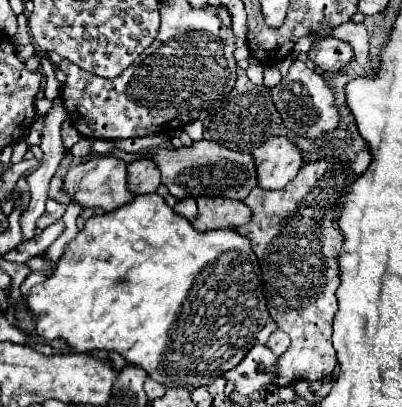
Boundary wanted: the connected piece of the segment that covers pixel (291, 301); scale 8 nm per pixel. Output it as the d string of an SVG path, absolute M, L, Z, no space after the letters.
M322 159L318 163L304 165L298 175L280 191L266 191L254 187L244 203L252 209L252 219L246 225L236 227L234 231L252 243L252 251L258 257L262 275L264 275L264 295L268 301L268 311L278 329L286 331L292 339L288 351L278 357L278 375L274 379L276 385L284 387L292 381L322 381L330 379L336 367L336 351L332 347L332 319L338 309L336 289L340 285L340 273L336 267L336 257L342 249L344 237L336 227L336 219L342 209L342 197L348 191L352 175L344 161Z

